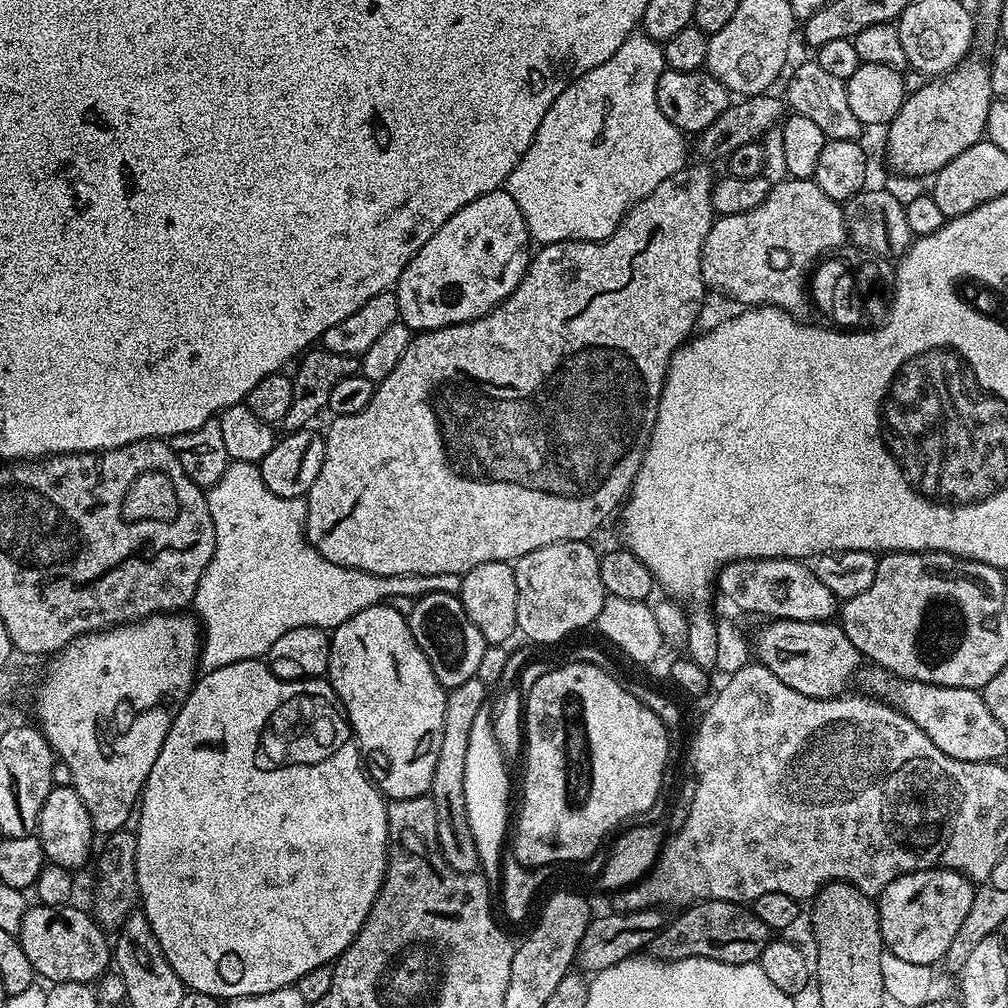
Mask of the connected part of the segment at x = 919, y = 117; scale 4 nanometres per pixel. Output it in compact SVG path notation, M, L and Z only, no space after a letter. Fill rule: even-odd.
M966 58L961 64L942 72L939 76L933 76L921 86L917 92L909 91L904 97L898 114L887 125L888 131L888 164L893 173L906 176L931 178L936 175L946 162L958 158L962 150L970 150L978 141L985 139L984 127L986 126L986 114L993 102L993 94L990 90L990 70L985 61Z

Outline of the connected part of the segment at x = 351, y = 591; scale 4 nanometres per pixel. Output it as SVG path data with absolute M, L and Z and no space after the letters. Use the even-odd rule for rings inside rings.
M237 460L231 461L228 469L222 474L222 478L218 478L218 482L213 488L207 489L206 495L208 505L210 506L210 518L214 518L216 549L214 550L214 558L210 558L210 562L198 582L198 590L196 591L196 599L194 601L194 609L196 608L197 612L195 612L195 615L202 625L202 647L200 649L199 667L204 672L222 670L222 666L230 666L234 662L259 660L267 657L270 646L274 646L274 642L278 642L278 638L282 638L282 634L286 634L286 630L294 630L302 626L331 630L342 626L342 622L354 618L354 614L358 614L370 606L395 601L392 600L395 596L419 598L431 592L445 592L446 594L455 596L459 593L460 587L462 586L462 576L458 574L438 574L437 576L379 576L378 574L363 572L357 568L343 568L334 562L330 562L326 558L322 558L322 554L316 552L316 547L308 542L308 538L304 534L304 523L306 522L306 514L308 513L307 499L303 496L299 496L298 498L282 498L278 494L274 494L268 489L266 482L262 482L262 474L260 473L259 467L255 464L247 464L246 462L238 462Z

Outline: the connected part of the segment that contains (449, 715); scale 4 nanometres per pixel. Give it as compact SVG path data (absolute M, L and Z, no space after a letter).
M475 678L462 682L462 686L448 692L446 718L442 718L442 746L438 746L438 762L434 762L430 795L434 802L434 810L438 810L438 842L446 862L459 872L475 872L480 867L478 849L467 821L463 779L470 729L473 727L478 710L481 710L489 699L488 692L490 692L489 685Z

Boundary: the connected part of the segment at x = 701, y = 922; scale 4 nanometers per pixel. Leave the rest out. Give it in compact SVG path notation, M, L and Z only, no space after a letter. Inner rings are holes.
M701 900L685 907L681 916L665 923L664 928L647 946L658 960L710 958L727 964L755 964L762 950L774 939L773 929L752 913L751 907L725 900Z

